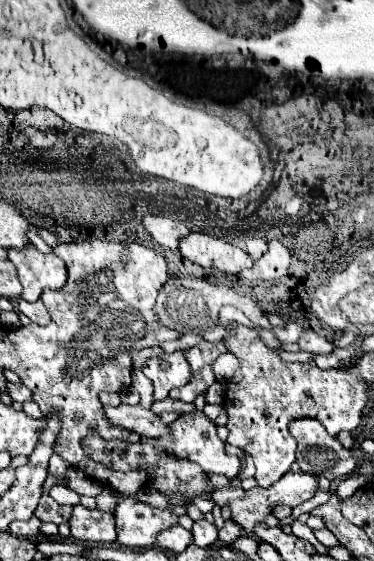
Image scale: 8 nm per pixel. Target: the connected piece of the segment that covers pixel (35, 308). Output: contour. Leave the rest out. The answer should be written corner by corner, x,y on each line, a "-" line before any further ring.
18,299
18,309
20,313
28,315
34,323
38,325
48,325
50,323
50,315
48,315
48,309
44,307
42,301
36,301
36,303
28,303
24,299

